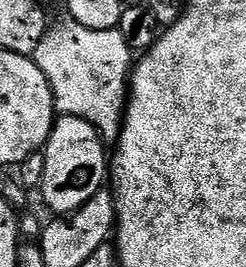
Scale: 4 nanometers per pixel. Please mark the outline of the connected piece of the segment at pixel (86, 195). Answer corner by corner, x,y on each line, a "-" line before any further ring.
57,115
49,140
45,142
43,154
45,168
39,194
45,203
58,216
64,217
75,213
102,191
107,183
107,155
105,159
106,140
102,139
95,125
83,121
83,117

